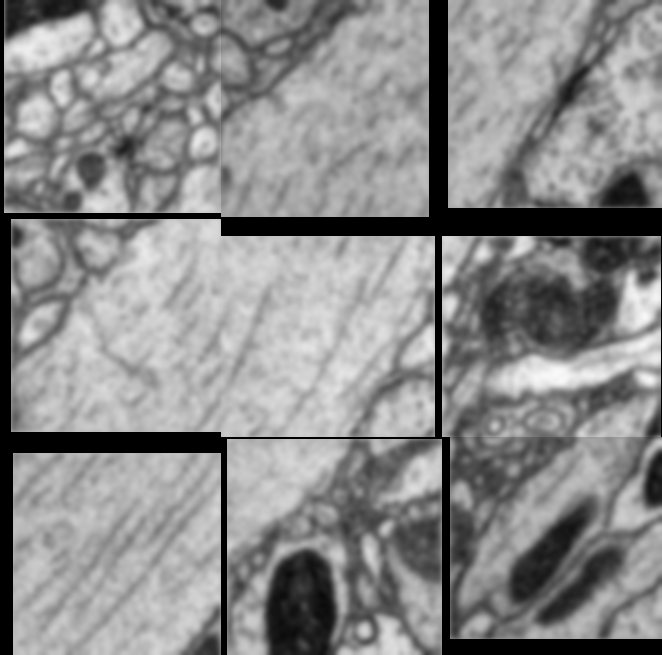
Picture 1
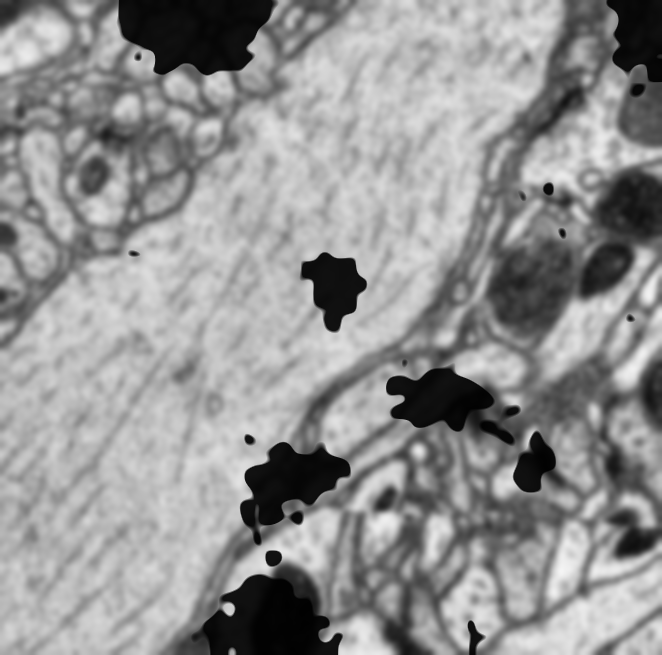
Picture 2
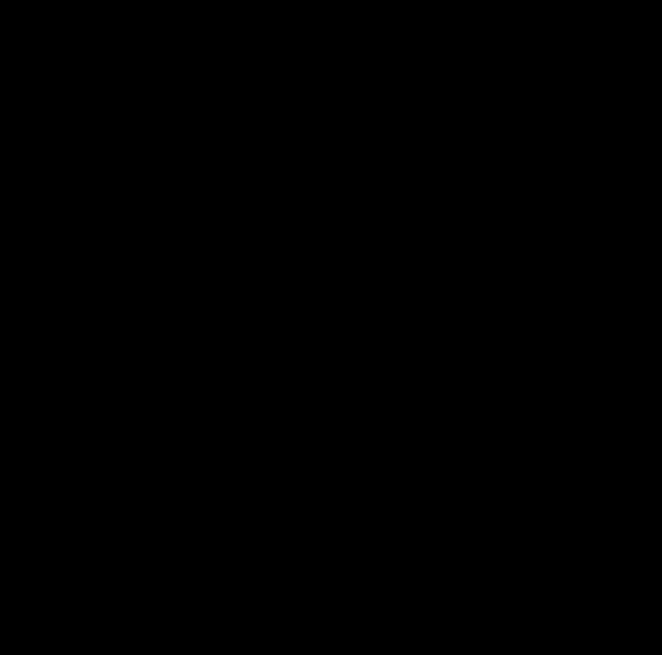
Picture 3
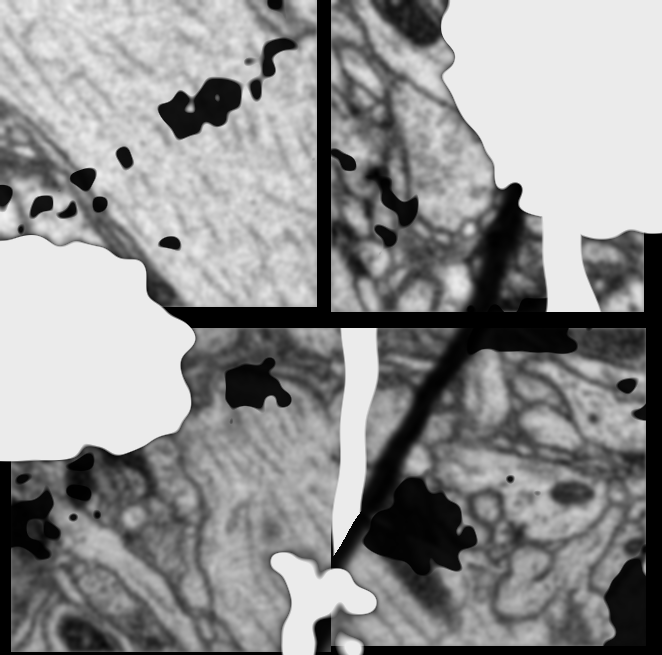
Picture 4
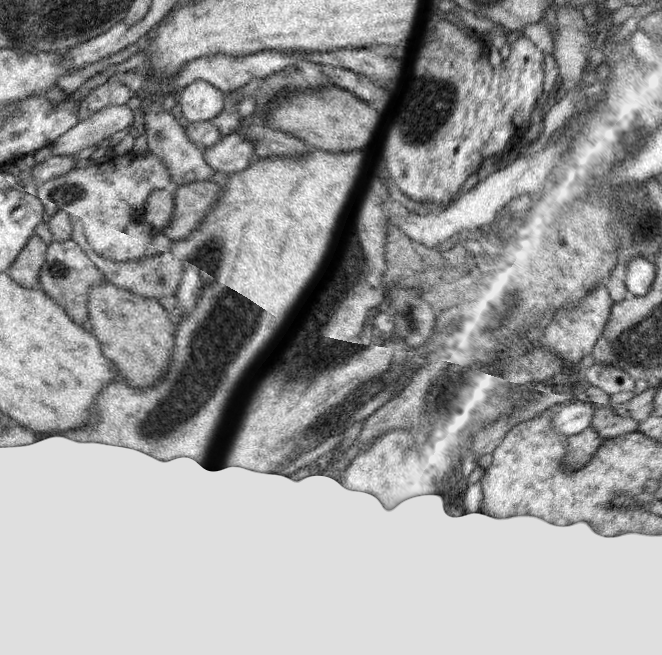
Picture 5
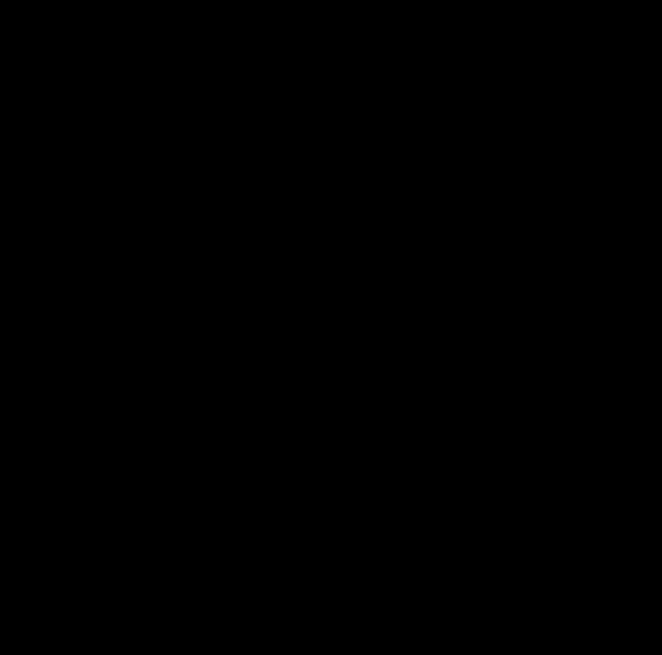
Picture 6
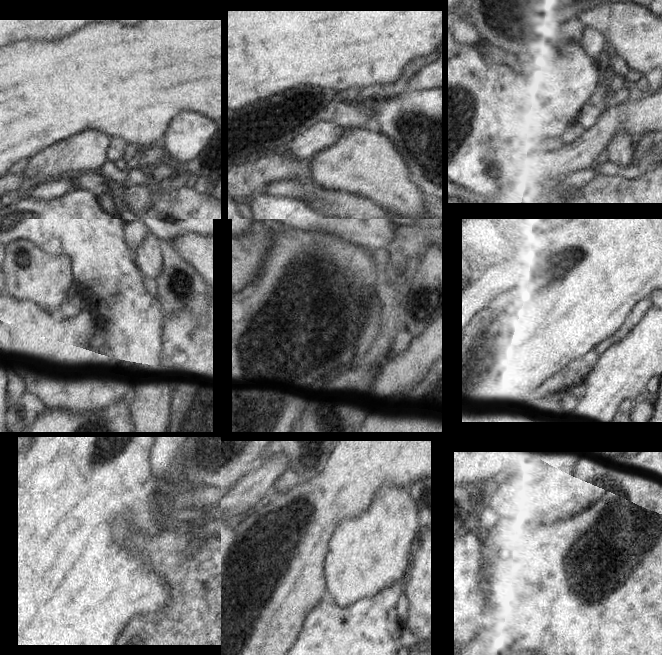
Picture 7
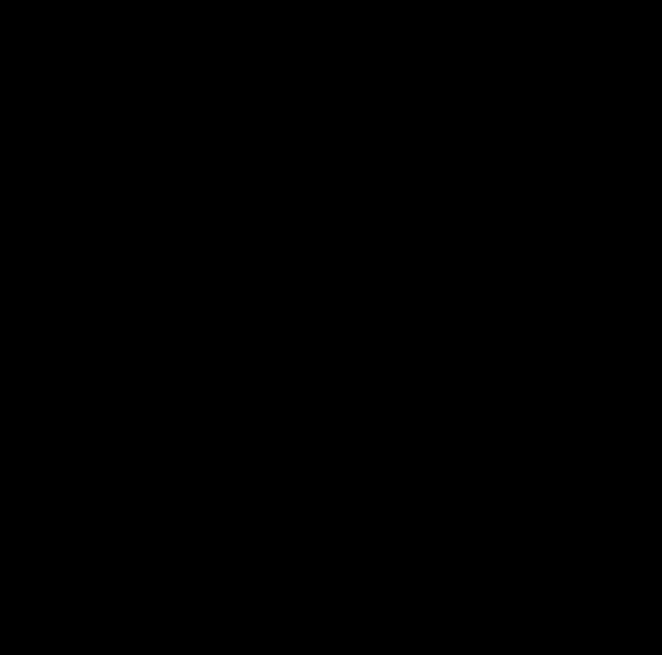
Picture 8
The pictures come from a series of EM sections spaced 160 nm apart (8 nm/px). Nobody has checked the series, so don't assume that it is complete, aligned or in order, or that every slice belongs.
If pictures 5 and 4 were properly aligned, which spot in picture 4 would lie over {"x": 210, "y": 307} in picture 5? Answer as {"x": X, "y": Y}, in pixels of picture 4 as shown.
{"x": 457, "y": 588}

